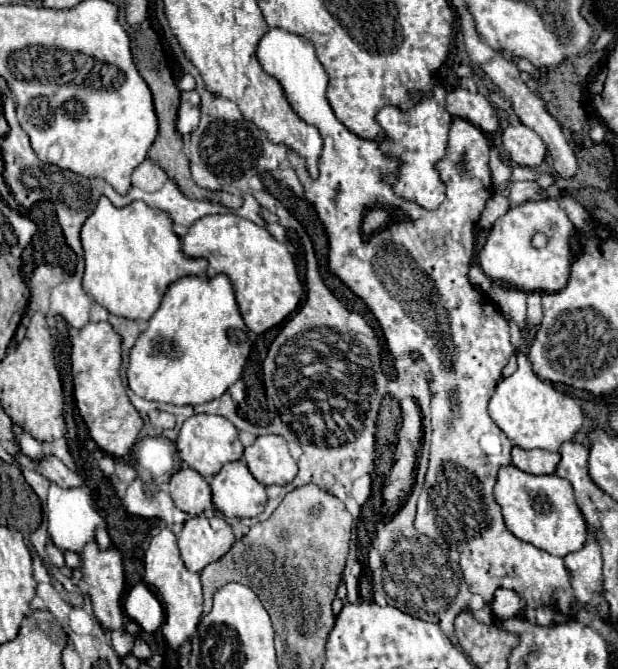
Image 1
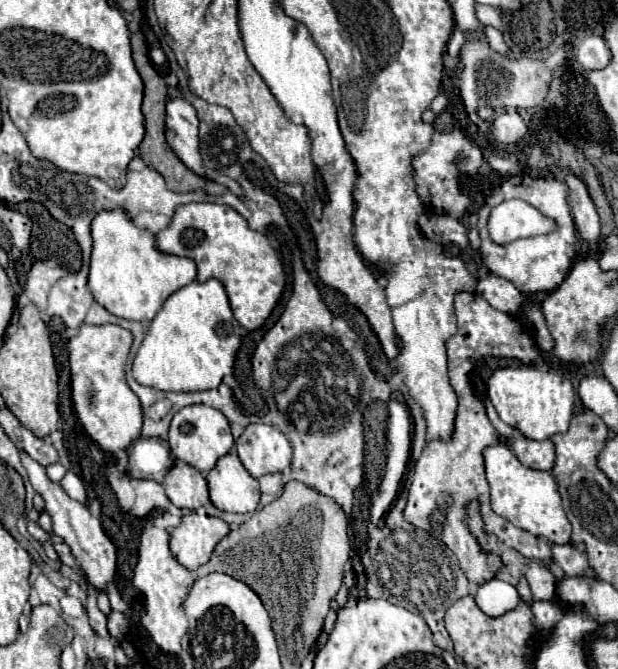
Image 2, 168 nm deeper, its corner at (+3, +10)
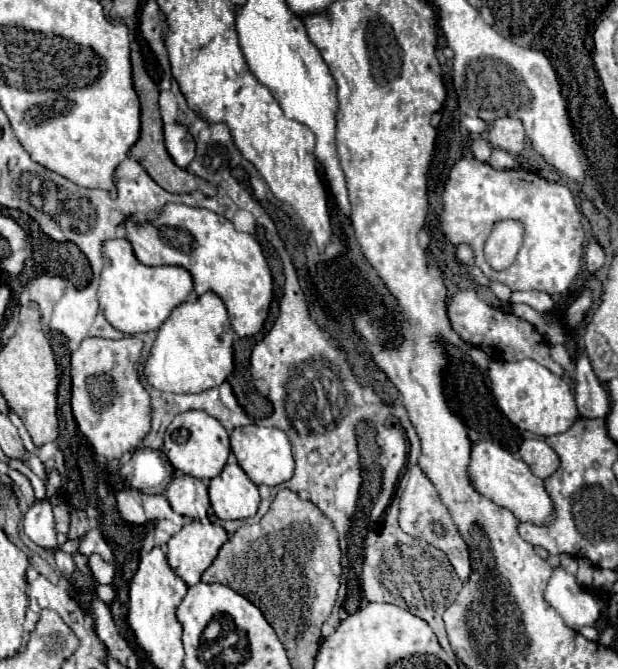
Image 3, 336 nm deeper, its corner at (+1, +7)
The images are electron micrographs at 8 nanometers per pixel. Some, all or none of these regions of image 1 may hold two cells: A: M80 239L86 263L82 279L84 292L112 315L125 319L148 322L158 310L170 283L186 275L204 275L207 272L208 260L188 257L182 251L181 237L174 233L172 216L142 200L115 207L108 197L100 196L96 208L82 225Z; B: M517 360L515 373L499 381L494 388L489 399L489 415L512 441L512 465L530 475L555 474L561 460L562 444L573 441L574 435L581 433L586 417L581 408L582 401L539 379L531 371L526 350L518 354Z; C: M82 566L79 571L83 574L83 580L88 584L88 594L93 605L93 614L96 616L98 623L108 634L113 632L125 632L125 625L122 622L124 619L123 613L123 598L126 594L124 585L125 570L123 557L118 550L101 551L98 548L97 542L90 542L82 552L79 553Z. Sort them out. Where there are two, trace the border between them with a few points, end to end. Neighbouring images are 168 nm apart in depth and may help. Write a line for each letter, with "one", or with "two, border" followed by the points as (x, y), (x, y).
A: one
B: two, border (513, 446), (517, 445), (527, 449), (535, 447), (558, 452)
C: one

